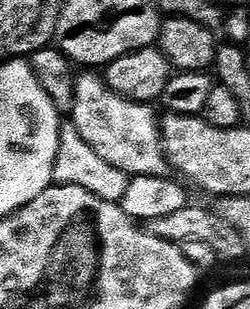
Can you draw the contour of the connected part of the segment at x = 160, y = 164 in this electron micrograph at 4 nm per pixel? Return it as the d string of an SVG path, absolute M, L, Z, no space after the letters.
M81 73L73 84L71 122L79 131L79 136L107 164L113 165L128 177L134 175L168 176L171 168L165 160L165 150L161 144L159 115L147 103L136 103L119 97L105 84L97 73Z

